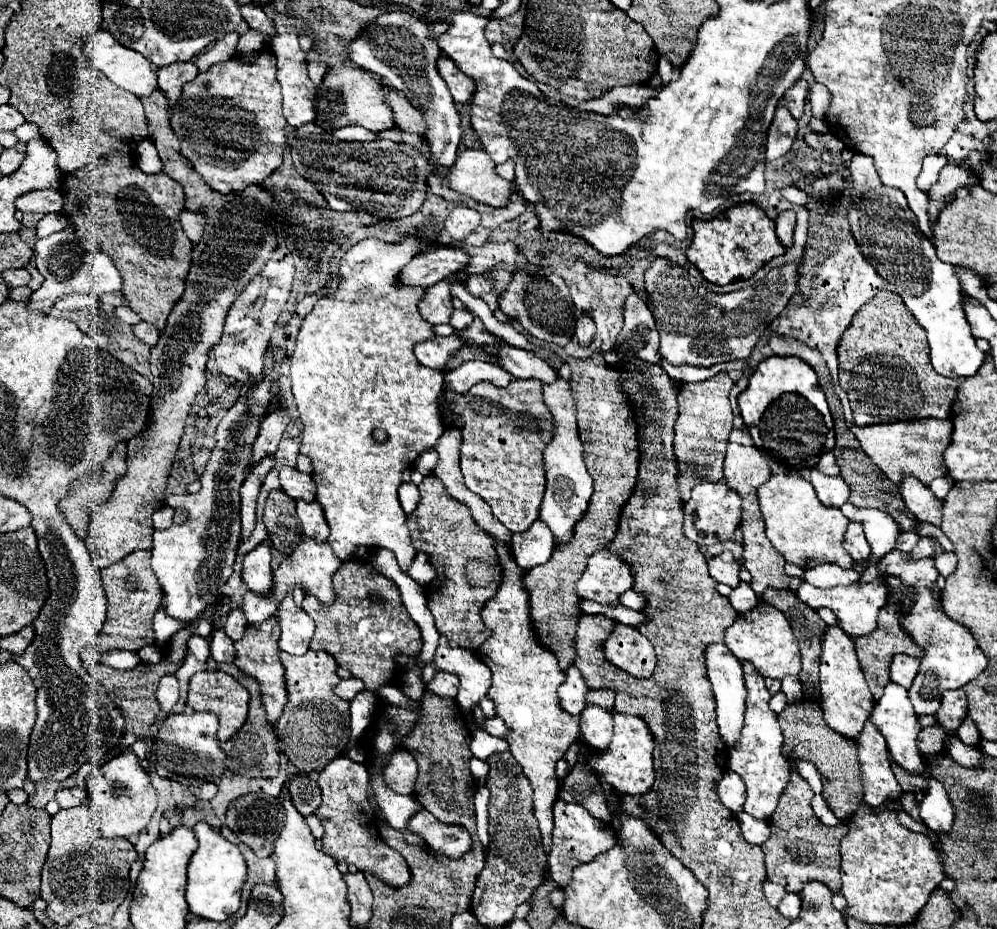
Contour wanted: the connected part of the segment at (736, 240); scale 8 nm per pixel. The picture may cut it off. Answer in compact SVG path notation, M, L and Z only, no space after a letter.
M753 203L735 205L711 221L693 221L693 231L693 243L685 255L707 281L717 285L749 279L773 257L785 253L785 247L777 241L775 223L765 215L761 207Z

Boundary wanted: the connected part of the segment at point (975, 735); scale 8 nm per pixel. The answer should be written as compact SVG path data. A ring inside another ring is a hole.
M967 717L965 723L959 727L957 737L959 737L959 741L965 743L965 745L977 745L977 741L979 741L981 737L979 737L979 731L977 731L975 723L971 721L971 717Z

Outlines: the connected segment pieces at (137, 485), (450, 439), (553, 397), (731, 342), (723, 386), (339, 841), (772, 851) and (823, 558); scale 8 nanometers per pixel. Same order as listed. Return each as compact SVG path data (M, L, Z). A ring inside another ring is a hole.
M157 89L155 93L151 93L149 97L145 97L141 101L143 101L145 115L147 115L149 139L155 143L159 157L163 161L163 173L169 175L171 179L175 179L177 183L181 183L181 187L185 189L185 209L191 209L191 211L201 209L207 213L207 227L205 227L203 239L193 247L193 263L191 263L191 271L189 271L187 283L185 283L187 289L185 289L181 301L173 307L173 311L167 319L167 325L161 331L159 343L151 349L149 367L153 373L153 379L151 379L153 393L151 393L151 401L149 401L149 429L145 429L145 433L139 433L137 437L127 441L127 457L125 457L127 471L125 471L125 477L121 477L121 481L117 481L117 485L113 487L109 501L91 505L87 549L89 549L97 569L103 569L103 567L113 565L115 561L121 561L125 555L133 553L135 549L151 549L151 535L153 535L151 515L165 505L163 493L167 487L167 477L169 477L169 471L171 471L171 465L175 459L175 451L177 451L181 435L183 435L185 419L193 409L195 395L205 387L207 353L221 339L221 331L223 331L225 317L227 317L231 303L237 299L237 295L243 291L243 287L263 269L265 261L269 259L269 255L273 253L273 249L277 245L275 229L271 227L271 205L273 205L271 193L267 193L259 185L249 185L241 193L229 193L229 195L211 191L209 185L193 171L191 163L185 161L185 157L179 153L179 141L169 125L171 109L169 109L169 101L165 99L165 95Z
M447 429L439 443L435 445L435 451L439 455L439 461L433 469L433 475L443 481L449 495L457 501L465 503L473 519L495 539L497 543L497 555L503 565L503 583L493 597L493 601L487 601L487 605L481 611L481 617L489 629L493 629L493 635L481 645L477 655L485 665L489 665L493 673L493 685L489 689L489 699L493 699L497 715L505 721L509 733L505 735L505 741L509 743L509 751L513 753L515 761L521 765L523 775L529 779L533 787L533 815L537 817L537 827L541 833L543 849L545 853L551 851L551 831L553 831L553 801L559 793L559 783L555 775L555 763L563 757L563 753L569 749L571 743L579 739L579 717L573 717L565 713L559 707L557 687L565 681L565 673L559 671L557 657L541 647L533 633L531 617L529 617L529 595L523 587L523 575L521 567L513 561L513 555L509 551L509 539L511 531L501 525L489 505L471 493L465 483L459 469L459 445L461 445L461 433L457 429Z
M557 377L553 385L543 385L545 393L545 405L551 409L555 417L555 429L553 429L553 439L547 445L543 457L545 457L545 471L547 471L547 489L545 497L541 503L539 519L551 529L555 545L569 543L573 537L573 527L575 523L585 515L591 493L593 493L593 481L591 475L587 473L587 467L583 463L583 445L577 435L577 421L575 413L577 407L573 405L573 395L571 387L563 377Z
M655 259L645 273L645 291L661 337L661 355L671 365L695 367L747 359L767 325L785 309L797 291L797 281L799 273L795 265L785 265L781 269L771 269L765 281L755 287L717 295L703 287L693 287L685 267L677 267L667 259Z
M719 373L707 381L685 383L679 391L679 417L675 421L675 459L679 467L679 501L685 505L691 489L701 481L719 483L723 479L723 457L729 433L733 431L733 413L729 407L729 391L733 381L727 373Z
M339 757L331 761L325 767L325 771L319 773L317 783L321 787L323 801L315 811L315 815L325 827L323 851L335 859L345 859L347 863L355 863L359 871L369 869L387 885L405 887L411 879L405 859L391 847L385 847L385 843L377 835L377 827L373 827L377 825L377 818L375 811L369 805L369 795L367 795L367 785L369 785L367 767L361 763L353 763L349 757ZM345 821L355 821L355 823L345 823Z
M791 763L791 777L793 779L789 787L781 795L773 817L769 819L771 837L761 845L765 853L765 863L767 863L767 879L783 885L785 891L791 891L791 893L799 893L807 881L821 881L833 893L837 893L841 891L839 845L847 833L847 827L823 825L811 809L811 799L815 793L811 791L809 783L795 771L793 763Z
M791 473L771 475L771 479L757 489L757 497L767 525L767 539L789 563L801 569L811 569L821 563L837 563L843 569L853 567L851 557L843 549L843 535L849 519L841 509L821 505L809 481Z

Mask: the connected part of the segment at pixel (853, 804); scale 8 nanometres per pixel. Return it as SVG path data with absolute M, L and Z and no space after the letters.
M799 701L795 705L787 705L779 713L779 725L783 731L783 755L799 757L815 763L823 779L823 797L827 805L839 819L847 819L863 801L861 789L861 767L857 765L857 747L851 739L835 733L823 719L823 711L819 703Z

